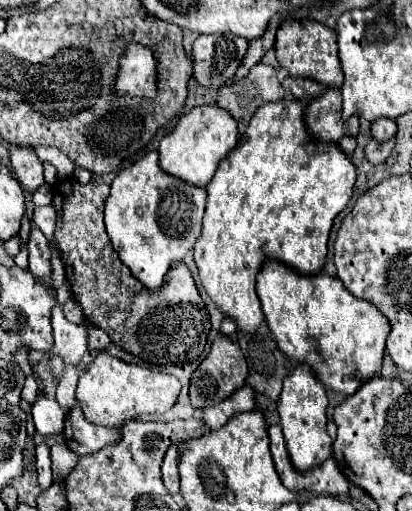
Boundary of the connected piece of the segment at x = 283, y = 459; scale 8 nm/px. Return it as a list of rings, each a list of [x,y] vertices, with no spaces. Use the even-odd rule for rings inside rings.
[[[270,425],[268,437],[270,437],[270,451],[276,463],[278,477],[286,489],[294,493],[308,489],[308,491],[316,491],[324,495],[346,495],[348,493],[350,483],[338,471],[334,457],[326,459],[320,467],[310,469],[308,473],[296,473],[288,459],[288,451],[284,445],[284,435],[282,435],[280,425]]]

